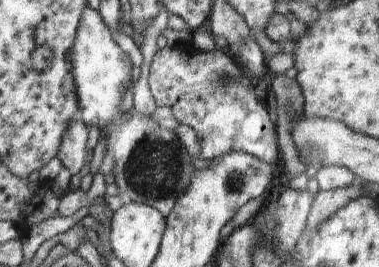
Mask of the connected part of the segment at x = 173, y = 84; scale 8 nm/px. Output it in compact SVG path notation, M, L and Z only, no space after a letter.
M166 46L164 49L156 51L156 55L154 55L154 61L152 61L152 65L150 65L148 85L150 85L150 91L152 92L152 97L154 97L154 101L156 101L157 107L170 107L172 113L174 114L174 119L176 119L178 123L192 127L192 129L196 131L196 135L200 137L200 160L204 159L206 161L210 161L214 158L222 157L222 155L226 155L226 153L230 153L232 150L239 150L274 166L274 164L278 163L277 161L281 155L278 133L276 133L276 125L273 124L270 119L266 103L260 103L258 102L258 99L256 99L254 86L247 78L243 76L243 71L241 68L242 66L227 50L214 49L213 51L201 51L198 49L192 49L191 51L184 53L184 51L180 51L180 49L172 49Z

